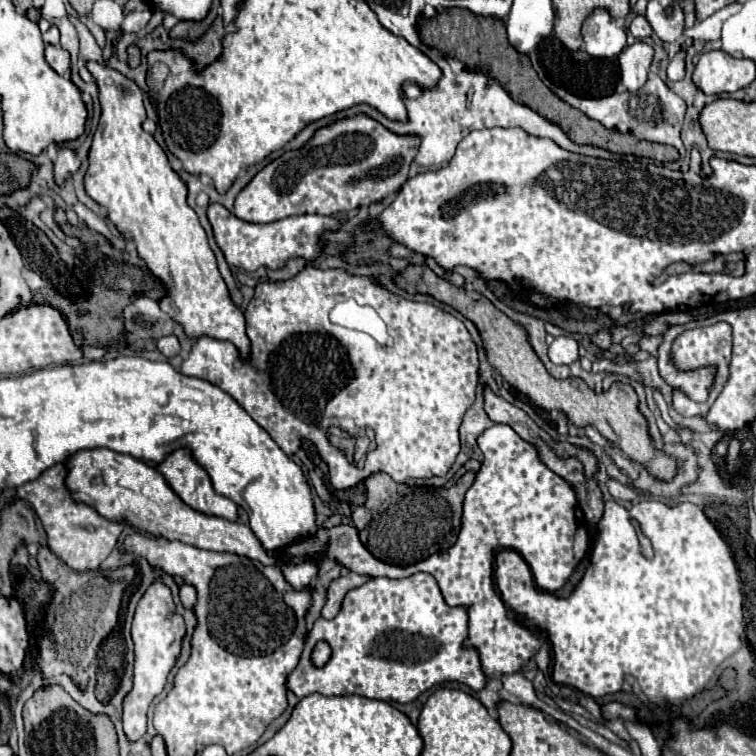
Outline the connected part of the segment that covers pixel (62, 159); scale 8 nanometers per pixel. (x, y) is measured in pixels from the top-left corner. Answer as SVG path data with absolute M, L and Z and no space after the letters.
M61 149L61 151L59 151L59 159L57 159L57 163L55 163L55 183L57 183L59 187L63 187L65 181L67 181L69 177L73 177L79 167L81 167L81 163L79 163L79 159L75 157L75 153L69 151L69 149Z

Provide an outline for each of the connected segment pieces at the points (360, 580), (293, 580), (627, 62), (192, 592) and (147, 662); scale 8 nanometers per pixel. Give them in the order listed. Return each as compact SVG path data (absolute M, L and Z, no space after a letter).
M347 573L347 575L341 575L337 579L333 579L327 587L327 601L321 609L321 617L325 619L333 619L335 613L339 612L340 605L345 597L345 593L349 589L355 589L359 585L363 585L369 577L363 577L359 573Z
M309 561L309 563L301 563L301 565L285 565L279 563L285 579L295 587L295 589L305 589L311 587L311 581L317 575L317 563Z
M635 41L633 45L627 45L619 55L619 67L621 67L621 83L627 91L637 91L645 85L649 65L653 59L653 47Z
M181 585L181 601L185 607L193 607L197 601L197 589L193 585Z
M155 577L155 581L147 587L143 597L137 603L131 637L135 645L135 663L133 663L133 687L123 697L123 731L129 743L139 741L147 733L147 711L151 701L165 689L167 677L175 667L185 637L185 621L175 611L171 589L163 583L163 577Z

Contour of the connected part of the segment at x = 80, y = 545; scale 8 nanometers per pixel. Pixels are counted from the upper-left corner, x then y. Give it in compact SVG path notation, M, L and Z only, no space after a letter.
M63 463L51 467L49 471L43 471L35 481L29 481L21 487L17 487L17 497L31 503L37 517L41 519L45 533L47 533L47 547L65 559L65 563L75 571L89 571L97 569L101 561L113 551L121 531L123 523L113 523L97 515L91 507L79 505L69 497L69 491L65 489L65 467Z

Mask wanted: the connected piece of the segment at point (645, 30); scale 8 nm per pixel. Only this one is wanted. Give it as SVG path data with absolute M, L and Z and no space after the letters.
M643 15L633 17L633 21L631 21L631 25L629 25L629 31L631 31L633 37L637 37L637 39L645 39L645 37L649 37L649 35L653 33L649 21L647 21Z

